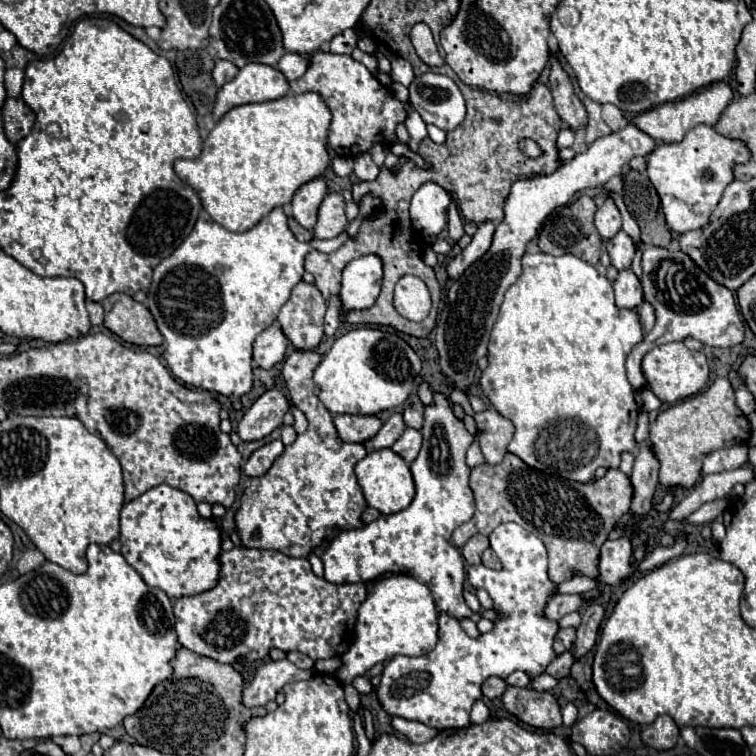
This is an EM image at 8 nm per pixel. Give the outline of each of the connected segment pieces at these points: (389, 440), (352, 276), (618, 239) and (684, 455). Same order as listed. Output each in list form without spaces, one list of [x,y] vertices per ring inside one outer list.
[[[394,413],[392,417],[388,417],[388,419],[384,421],[384,425],[380,427],[380,431],[378,431],[372,439],[364,441],[364,447],[366,447],[366,449],[372,449],[372,451],[392,447],[394,441],[398,441],[398,437],[404,433],[404,429],[406,429],[406,425],[404,425],[402,415],[400,415],[400,413]]]
[[[364,255],[346,265],[342,273],[342,303],[344,311],[368,309],[378,299],[382,287],[382,259]]]
[[[618,231],[608,243],[606,243],[606,249],[610,253],[610,259],[612,259],[612,265],[618,269],[618,271],[624,271],[624,269],[630,269],[632,265],[632,257],[634,257],[634,241],[628,233],[624,231]]]
[[[716,377],[714,383],[694,395],[676,402],[658,415],[650,425],[650,443],[656,459],[660,461],[660,483],[664,487],[692,489],[700,479],[702,461],[710,451],[748,443],[750,423],[734,403],[734,389],[728,379]]]

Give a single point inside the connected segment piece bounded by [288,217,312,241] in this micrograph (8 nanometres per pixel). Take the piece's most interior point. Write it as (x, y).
(302, 234)

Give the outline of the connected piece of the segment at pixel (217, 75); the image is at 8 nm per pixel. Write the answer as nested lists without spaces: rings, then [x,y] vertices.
[[[218,59],[218,61],[216,61],[216,67],[214,67],[214,71],[212,71],[212,77],[214,77],[214,81],[216,81],[216,87],[222,87],[224,83],[232,81],[232,79],[236,77],[236,73],[238,73],[238,67],[236,67],[234,63]]]

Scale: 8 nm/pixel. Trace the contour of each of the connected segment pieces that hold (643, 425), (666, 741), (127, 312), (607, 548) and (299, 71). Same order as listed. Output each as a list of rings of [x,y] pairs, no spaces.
[[[639,413],[638,425],[634,434],[634,437],[638,443],[643,442],[649,438],[649,418],[648,413]]]
[[[660,715],[660,717],[656,717],[654,723],[650,723],[648,727],[642,729],[640,737],[642,737],[644,745],[664,751],[664,749],[672,749],[676,745],[676,741],[680,737],[680,729],[670,715]]]
[[[112,293],[102,301],[104,325],[134,345],[162,345],[162,335],[150,309],[126,293]]]
[[[623,536],[616,540],[607,539],[600,551],[602,551],[600,553],[600,577],[604,583],[616,585],[632,577],[634,573],[638,573],[638,569],[634,569],[630,563],[632,544],[629,537]]]
[[[286,53],[280,61],[278,61],[278,69],[286,75],[288,81],[294,81],[298,77],[302,77],[308,69],[308,59],[304,55],[298,55],[298,53]]]

